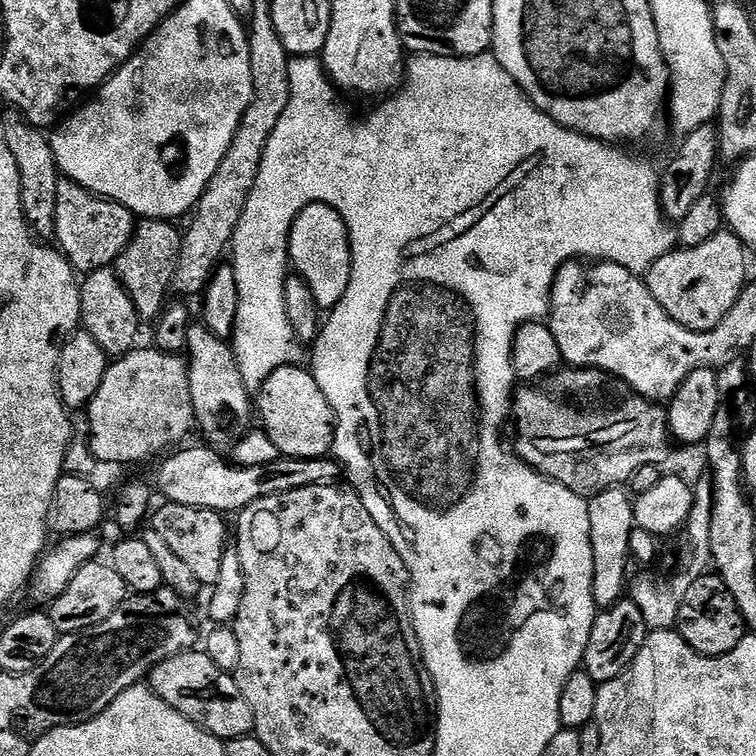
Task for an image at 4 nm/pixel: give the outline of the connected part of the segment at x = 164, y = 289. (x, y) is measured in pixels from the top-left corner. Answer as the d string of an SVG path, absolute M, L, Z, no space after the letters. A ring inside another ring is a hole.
M141 219L132 231L132 241L115 262L116 277L132 299L134 310L140 315L141 321L155 321L166 307L164 295L169 295L180 253L182 232L176 226L166 220Z

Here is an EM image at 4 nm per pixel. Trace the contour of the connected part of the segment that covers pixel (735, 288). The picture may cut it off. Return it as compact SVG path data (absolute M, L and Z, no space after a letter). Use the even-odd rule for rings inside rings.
M722 230L718 234L714 234L714 238L710 238L710 242L702 242L702 246L694 246L693 248L677 247L673 251L667 252L662 258L658 258L658 262L654 262L646 273L646 283L650 294L660 303L662 310L666 310L666 314L670 314L672 320L677 320L683 328L689 328L691 332L709 332L710 329L718 327L723 322L726 314L730 314L734 302L738 302L740 292L749 279L750 273L748 273L748 264L744 261L744 255L746 255L746 249L743 242L731 230Z

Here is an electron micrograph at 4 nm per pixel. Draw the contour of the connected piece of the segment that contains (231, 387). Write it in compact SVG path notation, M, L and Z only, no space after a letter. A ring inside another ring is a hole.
M194 326L188 332L186 363L190 378L190 398L196 415L195 427L198 432L200 428L201 434L209 440L205 441L213 449L227 449L245 431L244 423L248 415L254 412L254 400L246 382L242 382L233 349L225 341L210 334L210 330Z

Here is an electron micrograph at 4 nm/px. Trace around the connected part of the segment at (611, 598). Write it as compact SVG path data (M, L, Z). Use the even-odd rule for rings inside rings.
M617 486L608 488L600 492L597 496L588 500L588 513L590 514L590 546L592 547L592 602L597 609L609 608L611 604L616 604L625 595L626 583L623 578L623 570L626 569L630 557L630 534L636 523L634 510L632 509L634 500L627 491L624 493L623 487Z

